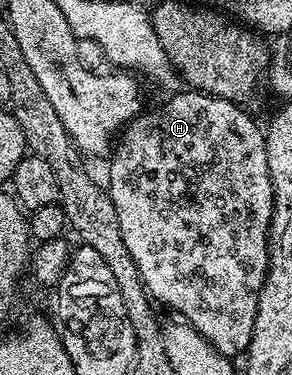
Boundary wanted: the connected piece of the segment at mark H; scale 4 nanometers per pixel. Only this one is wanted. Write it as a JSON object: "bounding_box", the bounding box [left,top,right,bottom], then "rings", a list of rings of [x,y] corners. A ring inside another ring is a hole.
{"bounding_box":[107,91,273,359],"rings":[[[196,91],[175,93],[165,100],[169,101],[163,102],[158,109],[146,108],[125,126],[111,153],[113,162],[109,165],[107,192],[111,203],[115,203],[115,215],[119,215],[119,231],[123,231],[123,243],[127,243],[131,259],[135,259],[135,267],[139,267],[139,275],[145,284],[146,293],[154,302],[162,301],[167,308],[174,309],[177,312],[174,314],[180,315],[188,324],[194,325],[221,354],[233,359],[236,358],[236,353],[244,354],[251,343],[255,327],[255,311],[259,307],[259,291],[269,270],[269,224],[273,214],[273,184],[267,167],[265,134],[262,126],[260,124],[257,126],[241,110],[242,106],[238,102]]]}

